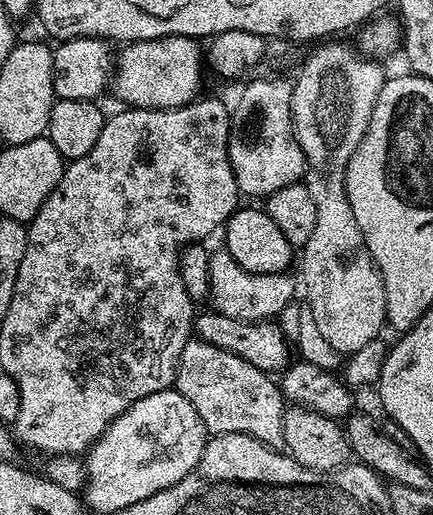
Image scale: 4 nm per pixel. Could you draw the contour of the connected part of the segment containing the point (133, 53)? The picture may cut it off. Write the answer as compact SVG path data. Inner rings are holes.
M162 37L158 41L134 41L119 50L114 61L114 72L110 78L110 89L125 106L134 109L181 109L197 100L200 89L200 72L205 72L206 57L201 42L195 37Z

